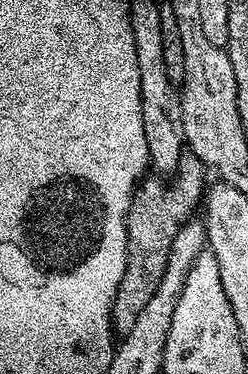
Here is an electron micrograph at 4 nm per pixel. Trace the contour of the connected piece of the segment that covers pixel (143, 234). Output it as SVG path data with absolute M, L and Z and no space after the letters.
M185 155L180 159L175 172L170 174L168 181L171 182L168 183L167 189L163 189L162 183L159 182L162 180L155 175L148 176L136 188L127 212L125 275L117 287L111 308L111 324L116 330L131 329L133 323L137 323L137 315L145 311L145 303L149 303L153 291L157 291L157 283L161 283L161 275L165 275L165 267L169 263L173 239L177 239L177 231L181 231L184 223L196 216L195 208L198 205L200 208L204 200L203 172L205 166L198 158Z

